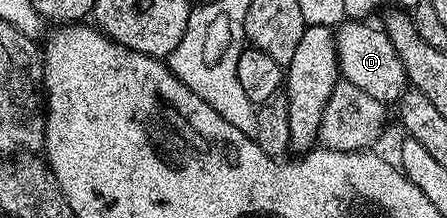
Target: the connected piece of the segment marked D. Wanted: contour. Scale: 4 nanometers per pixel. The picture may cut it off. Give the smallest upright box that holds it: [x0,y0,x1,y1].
[335,20,409,103]

